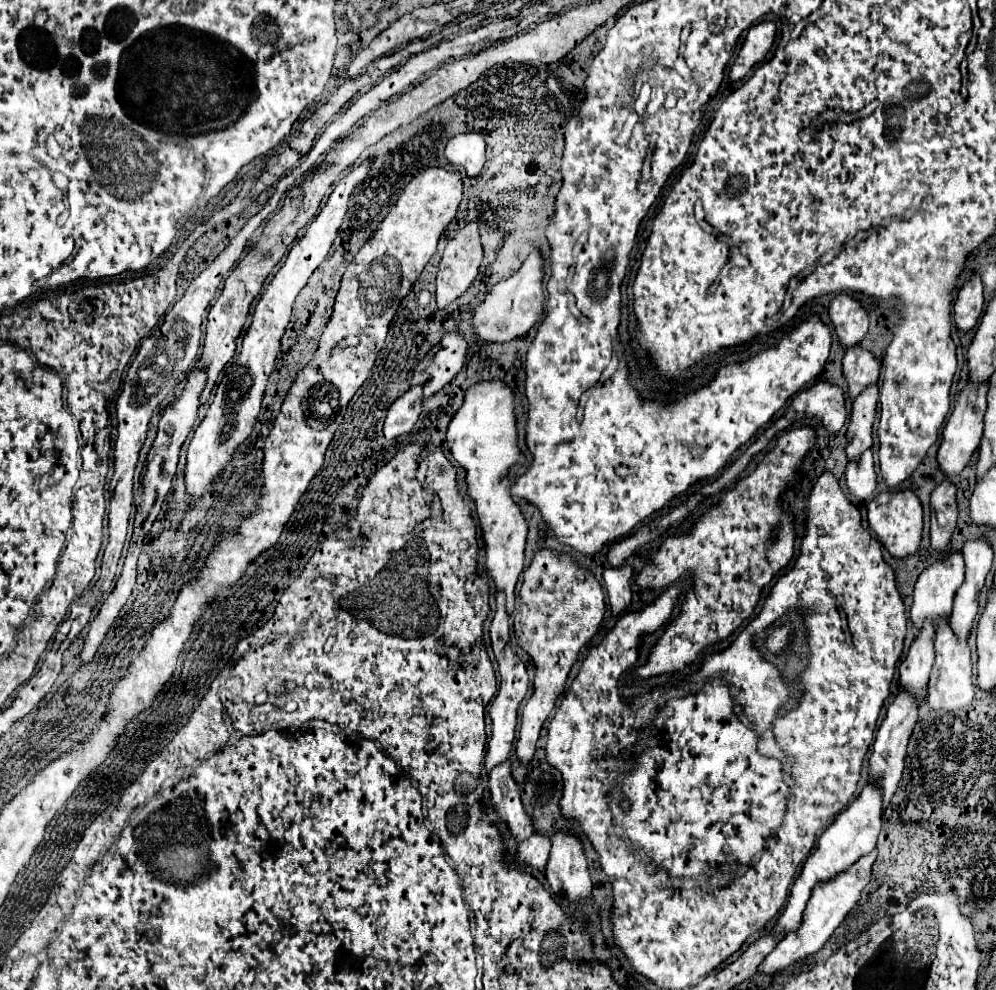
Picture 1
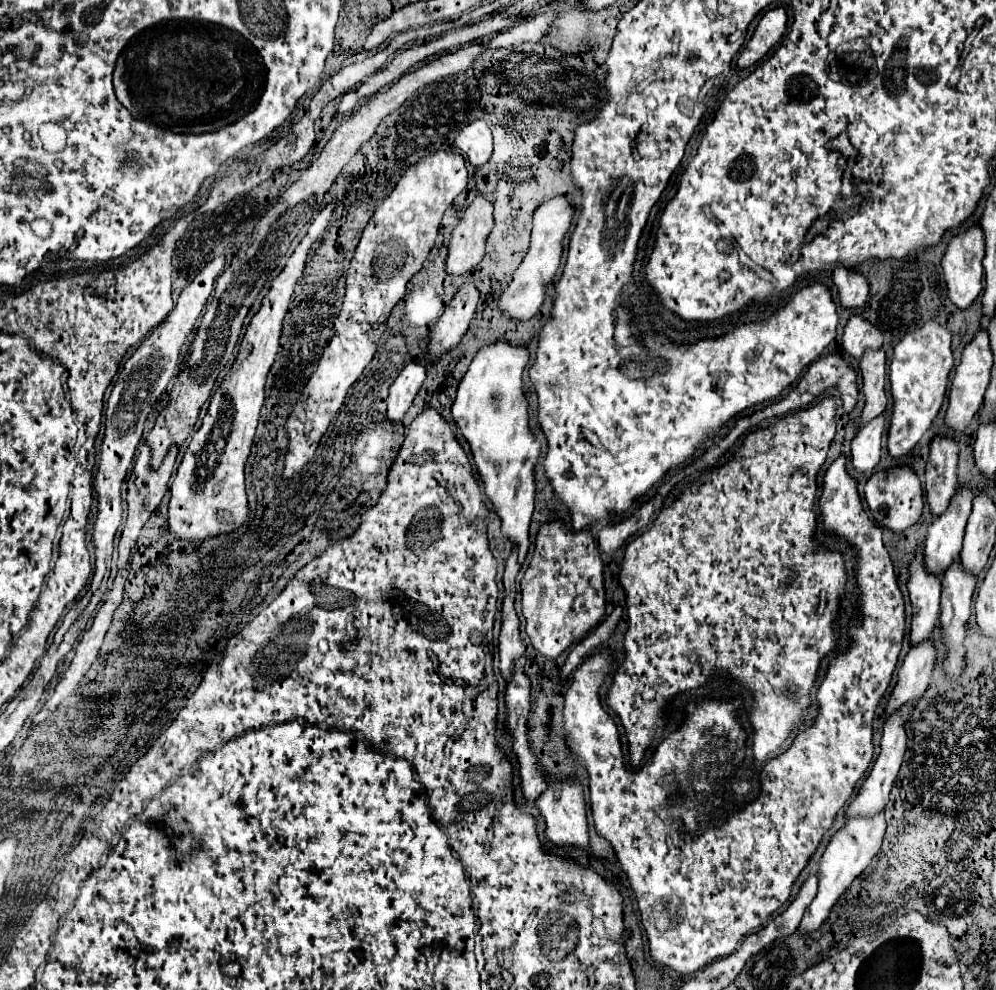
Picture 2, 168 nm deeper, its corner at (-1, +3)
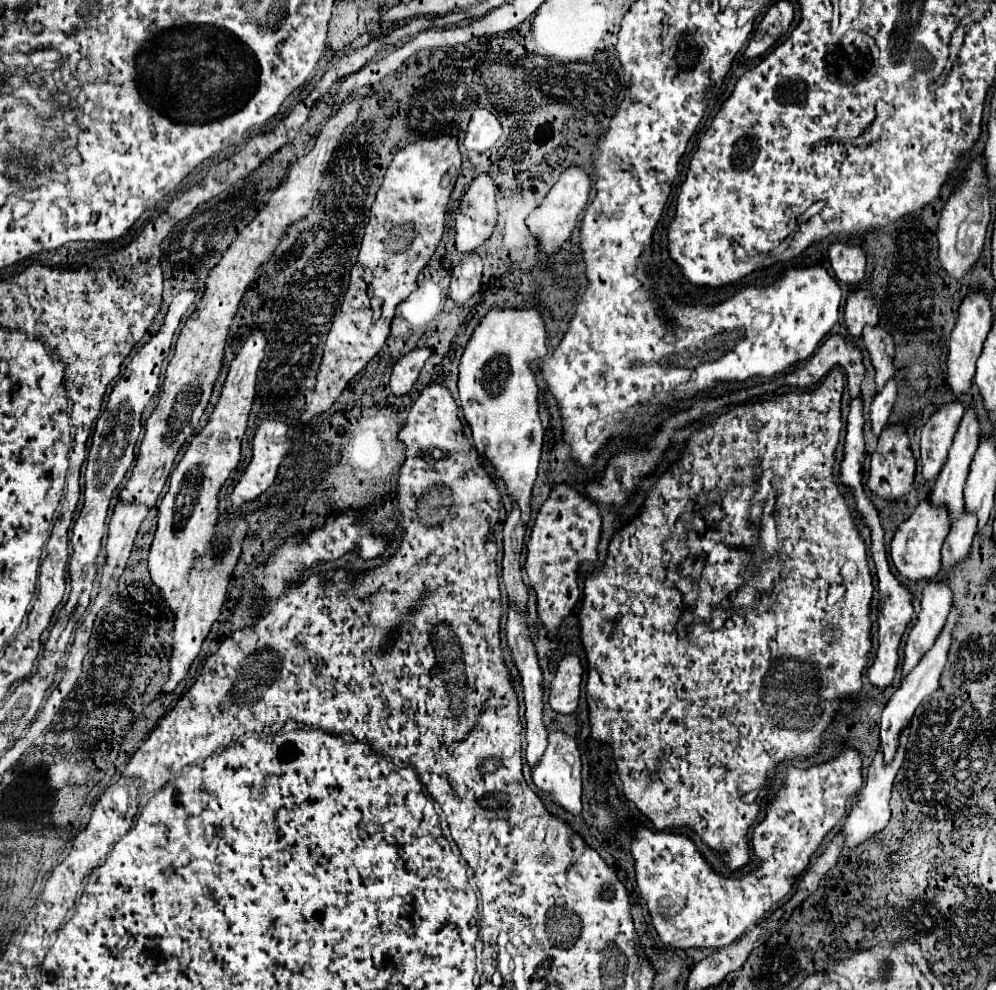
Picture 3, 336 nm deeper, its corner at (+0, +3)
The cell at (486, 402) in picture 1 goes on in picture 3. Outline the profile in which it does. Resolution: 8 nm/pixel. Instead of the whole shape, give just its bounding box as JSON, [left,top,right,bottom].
[459,307,547,523]

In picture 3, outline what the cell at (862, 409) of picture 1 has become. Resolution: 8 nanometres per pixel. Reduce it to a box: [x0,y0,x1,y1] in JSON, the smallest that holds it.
[863,325,895,389]

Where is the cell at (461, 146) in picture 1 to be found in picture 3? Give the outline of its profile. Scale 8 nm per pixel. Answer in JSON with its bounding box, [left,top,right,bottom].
[463,109,501,151]

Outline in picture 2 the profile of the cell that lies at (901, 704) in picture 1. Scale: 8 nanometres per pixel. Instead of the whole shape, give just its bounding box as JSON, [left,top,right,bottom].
[886,639,936,719]

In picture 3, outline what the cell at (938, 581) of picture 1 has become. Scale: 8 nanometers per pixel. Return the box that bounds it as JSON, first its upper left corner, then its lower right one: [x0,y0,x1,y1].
[931,403,979,521]

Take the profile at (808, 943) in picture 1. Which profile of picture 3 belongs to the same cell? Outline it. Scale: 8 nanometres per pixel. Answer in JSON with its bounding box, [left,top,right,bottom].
[841,725,909,855]

